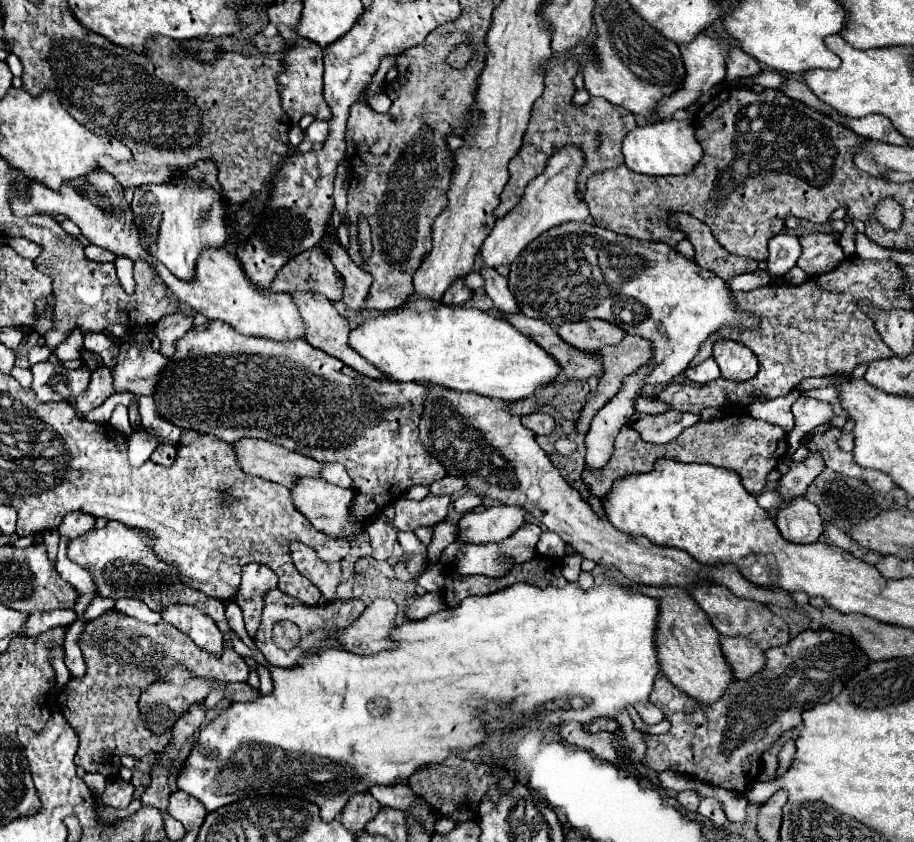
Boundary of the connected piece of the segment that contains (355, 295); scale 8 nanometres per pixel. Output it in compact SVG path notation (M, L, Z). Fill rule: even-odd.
M337 236L329 238L327 244L327 256L331 258L333 266L337 268L337 272L341 274L341 278L345 280L345 294L343 294L343 302L353 308L353 310L361 310L367 294L369 294L369 286L373 282L373 276L369 272L363 272L361 268L357 268L351 258L347 256L347 250L339 244Z

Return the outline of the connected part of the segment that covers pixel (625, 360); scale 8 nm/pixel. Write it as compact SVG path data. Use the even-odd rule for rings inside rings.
M627 334L621 344L603 348L601 356L605 364L605 376L599 380L597 392L587 394L581 416L575 422L575 430L579 434L587 434L593 416L617 394L623 378L651 360L651 342Z

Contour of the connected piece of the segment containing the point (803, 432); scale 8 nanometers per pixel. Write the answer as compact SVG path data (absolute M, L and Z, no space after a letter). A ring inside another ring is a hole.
M801 396L793 406L791 412L795 416L795 426L789 432L789 452L793 454L799 448L801 438L805 438L815 426L821 426L825 422L829 422L835 414L831 410L831 406L827 402L819 402L813 398L805 398Z

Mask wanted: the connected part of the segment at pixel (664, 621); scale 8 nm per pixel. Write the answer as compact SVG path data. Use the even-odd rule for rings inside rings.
M639 586L637 590L659 602L657 660L661 664L661 672L681 692L687 692L701 704L711 704L719 700L719 696L723 696L729 682L733 680L733 674L721 654L719 632L713 628L701 606L683 588Z

